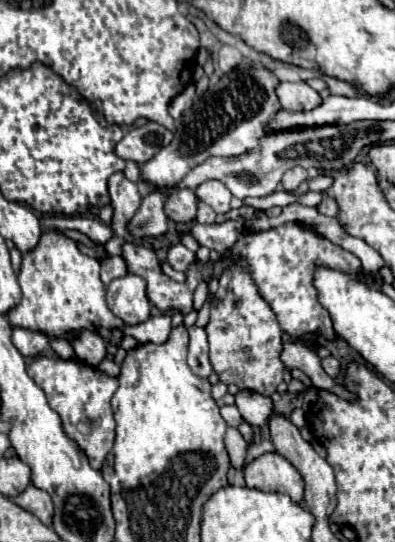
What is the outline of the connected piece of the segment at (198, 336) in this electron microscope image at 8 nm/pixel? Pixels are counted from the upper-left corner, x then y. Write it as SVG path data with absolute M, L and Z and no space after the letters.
M192 326L188 328L190 334L190 342L188 342L187 363L194 370L194 374L208 378L213 372L208 360L208 338L206 338L206 330Z

